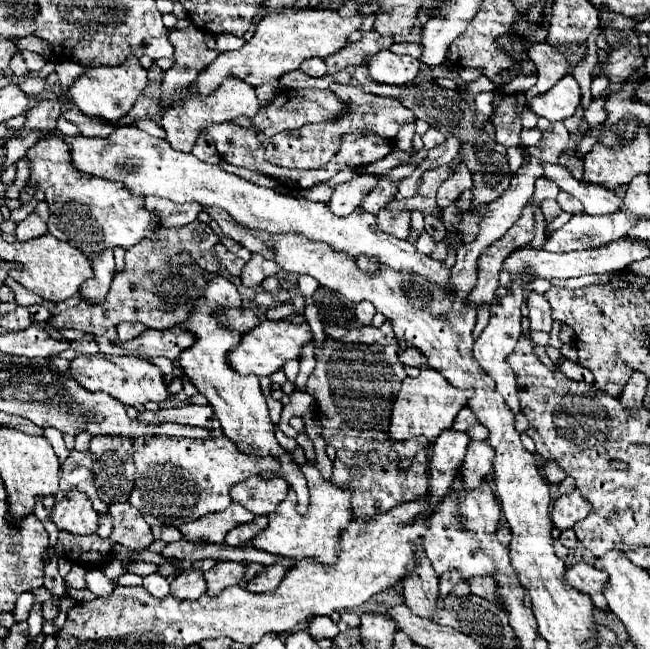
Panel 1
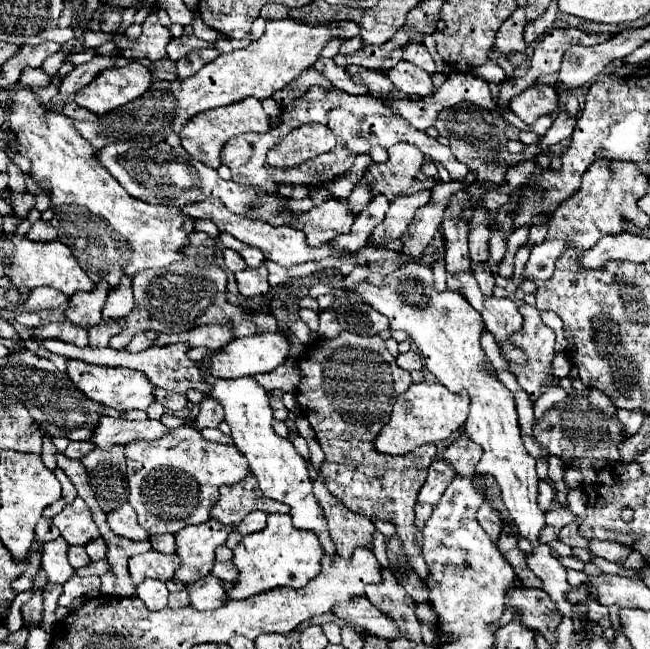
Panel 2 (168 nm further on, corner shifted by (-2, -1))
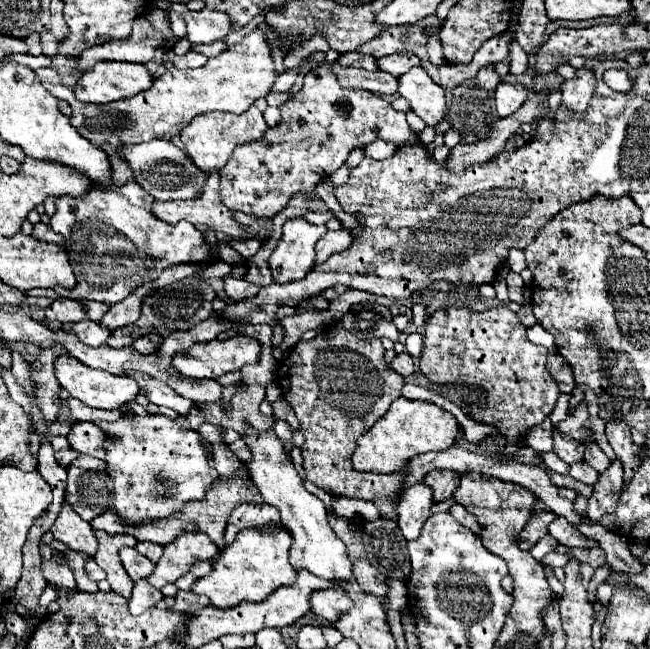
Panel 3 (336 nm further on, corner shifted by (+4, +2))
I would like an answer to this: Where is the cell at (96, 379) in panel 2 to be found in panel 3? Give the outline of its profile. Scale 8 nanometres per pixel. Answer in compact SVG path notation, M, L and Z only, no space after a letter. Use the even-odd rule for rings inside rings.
M58 356L54 362L54 370L56 370L56 380L60 382L60 386L72 396L78 398L80 402L84 402L90 408L102 408L102 410L116 410L122 408L126 402L134 400L140 392L138 384L128 378L128 376L116 376L104 370L94 370L94 368L86 368L84 364L80 364L78 360L74 360L72 356Z

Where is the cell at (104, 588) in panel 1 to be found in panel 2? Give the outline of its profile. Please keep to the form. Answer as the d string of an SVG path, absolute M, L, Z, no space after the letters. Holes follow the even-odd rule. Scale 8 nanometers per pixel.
M148 551L137 554L129 559L128 570L132 583L138 587L144 579L158 579L166 581L176 573L176 567L180 567L178 555L164 555L160 551Z

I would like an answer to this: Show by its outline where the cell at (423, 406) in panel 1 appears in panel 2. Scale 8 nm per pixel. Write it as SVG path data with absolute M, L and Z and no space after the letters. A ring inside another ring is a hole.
M420 381L412 383L404 393L398 395L390 413L388 425L378 433L374 445L378 451L388 455L402 455L424 443L438 443L458 431L468 415L468 393L452 393L442 383Z

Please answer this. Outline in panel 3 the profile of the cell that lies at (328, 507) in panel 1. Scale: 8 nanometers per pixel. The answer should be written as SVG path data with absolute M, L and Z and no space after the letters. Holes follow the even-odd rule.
M282 528L266 530L242 530L236 536L236 542L222 550L212 560L212 572L204 578L198 578L192 590L196 594L210 596L210 604L222 610L232 608L240 602L264 602L276 588L284 584L294 584L296 570L288 562L288 550L292 536Z

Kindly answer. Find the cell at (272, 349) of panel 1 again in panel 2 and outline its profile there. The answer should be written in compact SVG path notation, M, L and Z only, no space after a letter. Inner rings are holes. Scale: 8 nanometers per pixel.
M284 331L252 335L252 337L244 337L244 339L232 339L226 347L222 347L218 353L212 355L210 373L216 377L224 377L224 379L270 373L286 361L288 351L290 351L290 341L288 341L288 335Z

